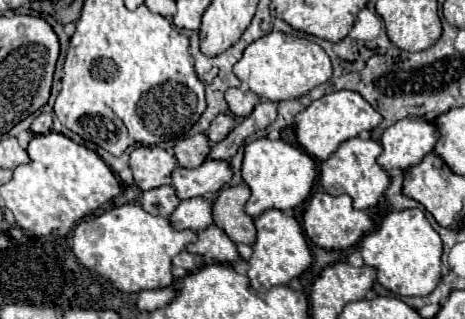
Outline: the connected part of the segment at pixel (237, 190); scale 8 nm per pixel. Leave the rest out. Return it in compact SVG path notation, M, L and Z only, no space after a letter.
M246 184L220 190L214 202L214 222L234 242L244 242L252 246L256 240L256 228L254 228L254 218L244 212L244 204L248 198L250 198L250 188Z

